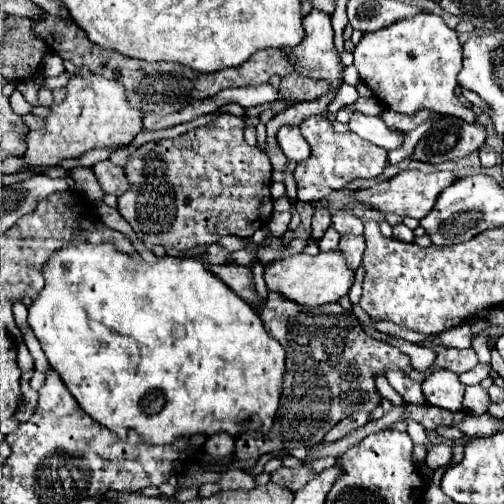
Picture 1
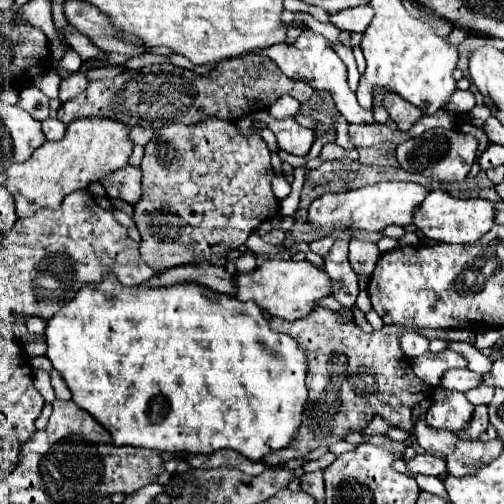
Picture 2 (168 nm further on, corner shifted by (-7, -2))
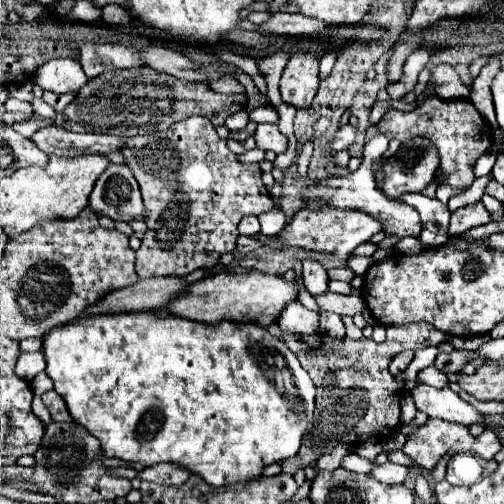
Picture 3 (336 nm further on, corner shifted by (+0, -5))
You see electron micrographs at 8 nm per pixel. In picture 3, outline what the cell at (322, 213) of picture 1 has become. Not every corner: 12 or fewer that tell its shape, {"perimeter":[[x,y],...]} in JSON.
{"perimeter":[[304,261],[310,295],[328,291],[328,275],[318,261]]}

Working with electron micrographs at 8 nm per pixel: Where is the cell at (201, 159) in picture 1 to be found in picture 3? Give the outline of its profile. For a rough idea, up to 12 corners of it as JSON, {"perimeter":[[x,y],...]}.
{"perimeter":[[206,117],[126,139],[140,279],[214,267],[274,207]]}

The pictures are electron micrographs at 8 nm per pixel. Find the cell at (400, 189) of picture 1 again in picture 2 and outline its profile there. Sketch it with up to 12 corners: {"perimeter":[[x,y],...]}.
{"perimeter":[[379,182],[323,194],[309,206],[321,228],[407,226],[431,190]]}

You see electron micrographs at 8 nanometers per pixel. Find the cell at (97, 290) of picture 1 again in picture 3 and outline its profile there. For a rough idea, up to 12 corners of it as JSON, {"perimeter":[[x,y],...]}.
{"perimeter":[[96,315],[46,375],[106,457],[212,487],[294,457],[316,387],[260,325]]}

